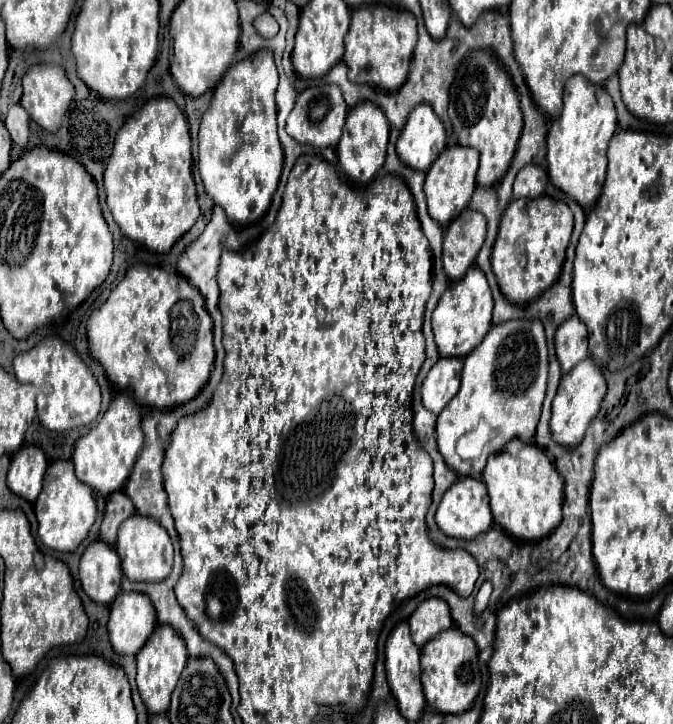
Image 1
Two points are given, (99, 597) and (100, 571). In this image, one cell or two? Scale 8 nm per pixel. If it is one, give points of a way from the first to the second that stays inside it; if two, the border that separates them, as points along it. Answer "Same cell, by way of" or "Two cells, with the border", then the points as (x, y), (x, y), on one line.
Same cell, by way of (104, 583)

